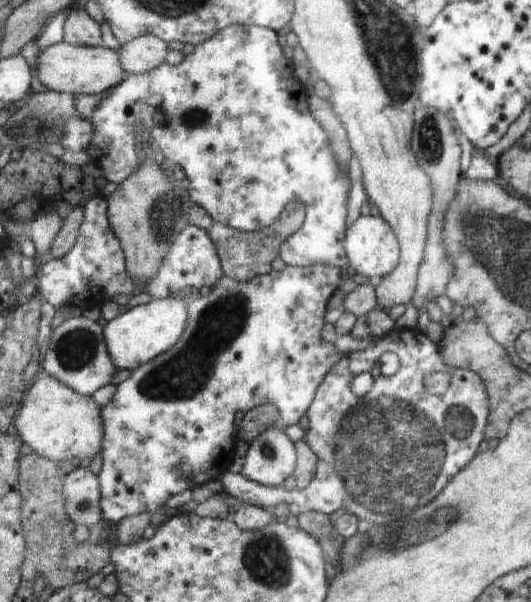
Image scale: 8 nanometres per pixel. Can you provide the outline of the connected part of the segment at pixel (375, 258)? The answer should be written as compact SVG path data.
M361 215L349 227L344 247L348 253L351 270L370 278L373 282L389 276L400 264L399 239L392 227L381 217Z

